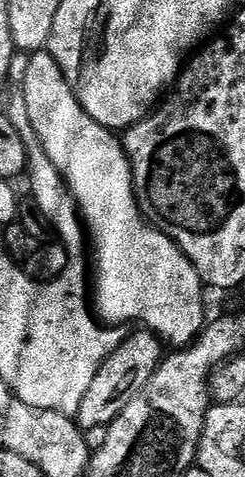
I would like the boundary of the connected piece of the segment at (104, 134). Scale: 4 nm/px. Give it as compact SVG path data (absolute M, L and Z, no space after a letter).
M48 50L34 51L28 59L23 90L31 125L47 157L65 179L78 205L88 242L92 250L93 247L97 250L97 272L91 275L91 306L97 318L109 325L126 325L138 319L141 322L138 324L144 325L168 346L170 343L173 349L184 349L196 343L197 336L207 326L206 288L195 265L186 257L183 249L179 249L177 242L142 215L137 194L133 192L133 170L125 155L124 142L114 132L94 121L83 105L79 105L71 85Z

